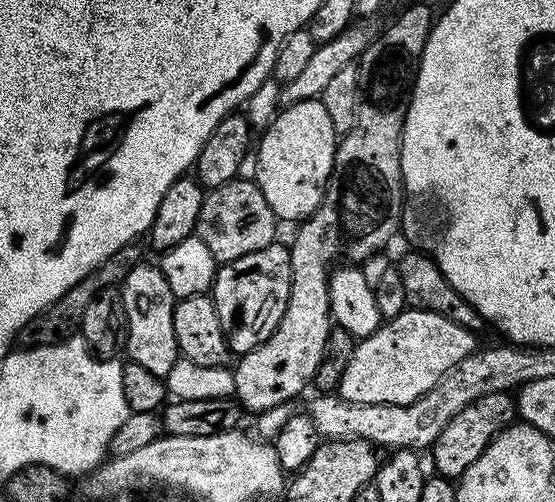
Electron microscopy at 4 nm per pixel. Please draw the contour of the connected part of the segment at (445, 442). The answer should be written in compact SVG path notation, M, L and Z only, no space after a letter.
M496 392L495 394L483 394L483 398L475 398L447 426L443 426L443 431L439 438L435 438L431 449L433 455L432 471L438 476L445 476L451 481L456 481L487 450L487 446L493 441L504 428L509 427L518 419L516 399L509 392Z

